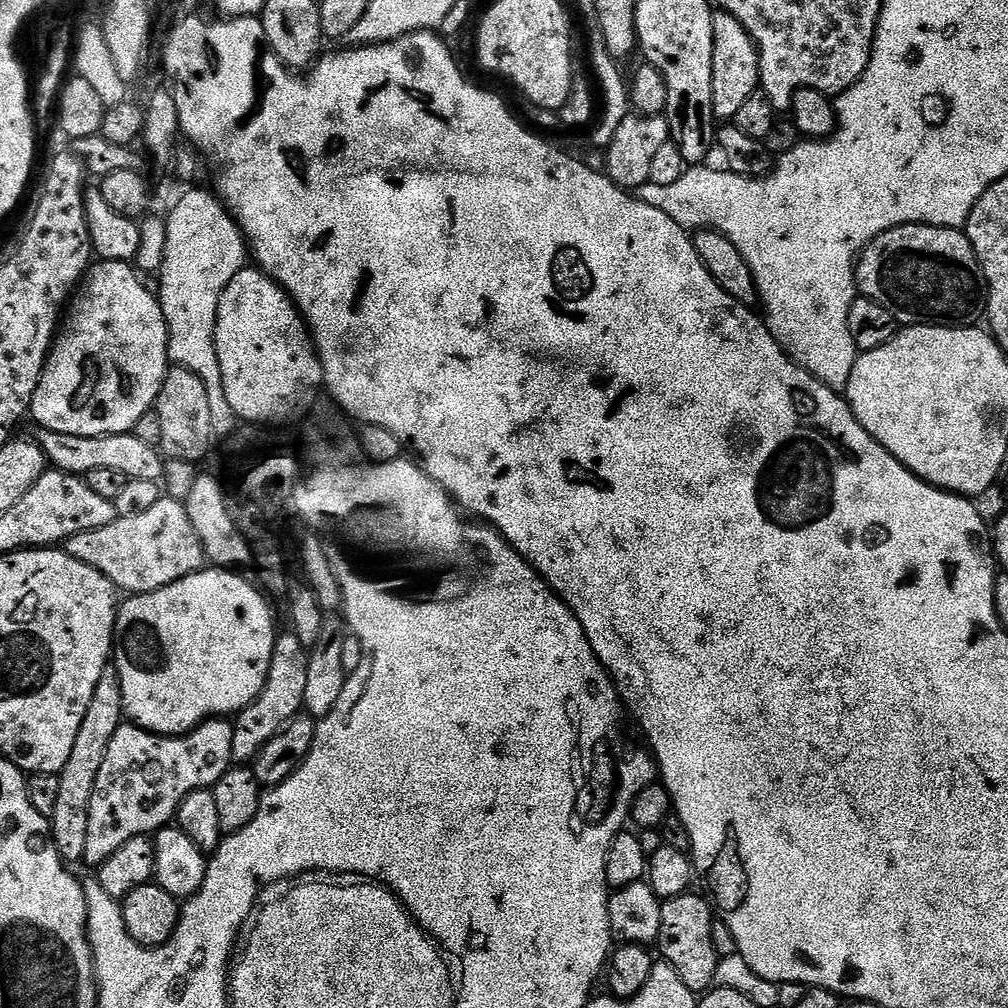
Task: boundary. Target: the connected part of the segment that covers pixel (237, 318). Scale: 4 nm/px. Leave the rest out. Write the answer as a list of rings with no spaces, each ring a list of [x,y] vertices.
[[[246,266],[230,278],[218,302],[216,349],[226,398],[241,421],[256,426],[284,424],[317,403],[324,371],[312,334],[291,296],[259,267]]]

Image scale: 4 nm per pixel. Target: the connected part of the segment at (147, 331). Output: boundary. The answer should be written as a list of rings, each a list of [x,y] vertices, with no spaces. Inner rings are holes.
[[[100,260],[89,267],[78,291],[71,297],[66,308],[66,315],[59,325],[54,343],[48,353],[48,361],[44,363],[44,373],[38,382],[38,390],[32,399],[31,419],[37,420],[40,428],[49,428],[58,434],[78,434],[79,436],[123,436],[135,429],[138,418],[142,414],[153,411],[164,377],[168,375],[170,361],[168,359],[168,334],[162,330],[160,302],[155,291],[152,292],[140,280],[124,280],[123,260]]]

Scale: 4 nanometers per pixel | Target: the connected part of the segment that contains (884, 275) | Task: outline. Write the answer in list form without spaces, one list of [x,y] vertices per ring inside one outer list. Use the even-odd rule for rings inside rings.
[[[903,224],[897,228],[891,228],[889,232],[883,232],[877,240],[866,245],[856,261],[856,291],[859,295],[878,302],[878,306],[886,306],[886,310],[894,314],[896,323],[900,326],[935,324],[937,328],[970,328],[979,325],[985,319],[988,310],[988,283],[982,266],[974,254],[974,246],[968,241],[967,231],[959,228],[939,228],[933,224]]]

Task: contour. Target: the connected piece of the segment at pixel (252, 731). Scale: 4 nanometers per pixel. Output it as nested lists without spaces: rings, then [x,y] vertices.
[[[288,630],[277,635],[274,642],[274,654],[270,658],[270,670],[266,674],[266,682],[258,694],[258,698],[250,706],[236,713],[232,729],[234,730],[234,746],[232,759],[236,762],[255,761],[256,755],[276,734],[296,716],[301,715],[306,694],[306,670],[310,650],[296,635]]]

